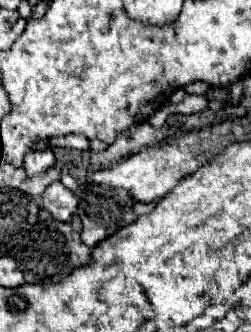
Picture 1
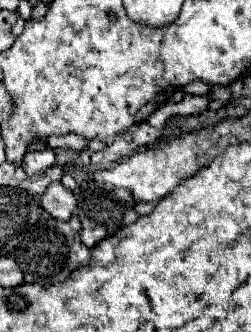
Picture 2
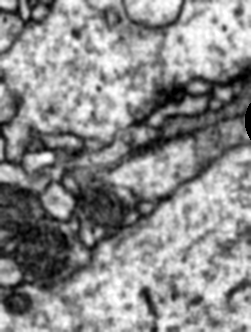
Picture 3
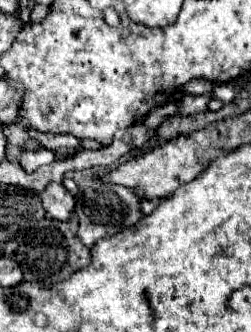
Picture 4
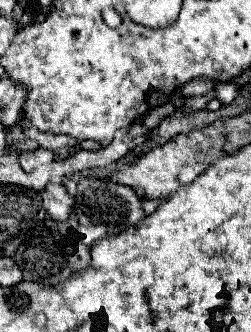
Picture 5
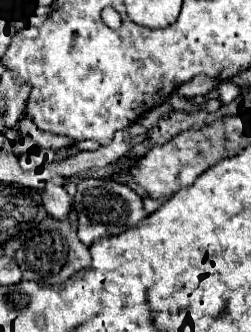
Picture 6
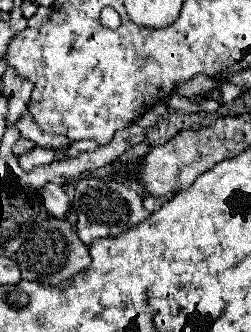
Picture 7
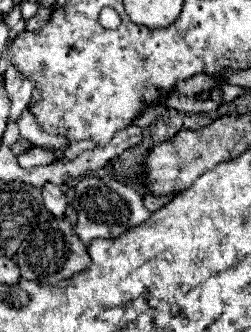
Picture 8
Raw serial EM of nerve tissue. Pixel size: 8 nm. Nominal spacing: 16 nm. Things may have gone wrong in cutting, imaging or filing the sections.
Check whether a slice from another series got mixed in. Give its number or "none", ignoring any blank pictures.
none

